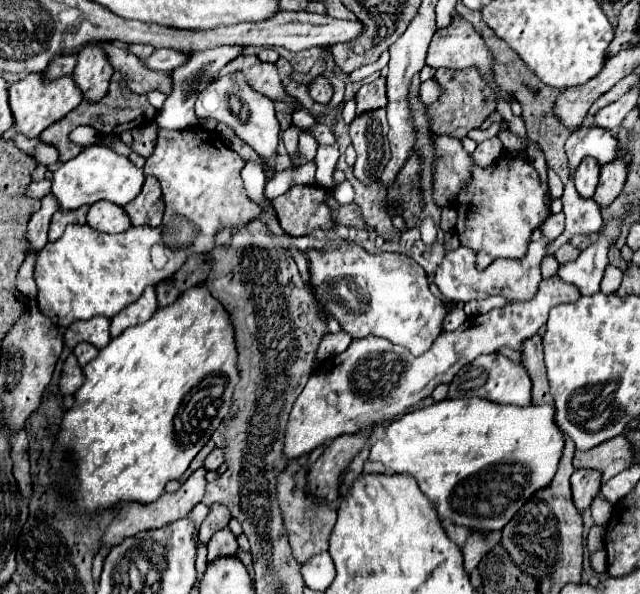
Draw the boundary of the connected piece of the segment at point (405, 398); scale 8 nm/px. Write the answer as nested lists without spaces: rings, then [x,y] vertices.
[[[557,275],[549,277],[549,279],[543,279],[541,285],[539,285],[537,295],[533,299],[507,303],[507,305],[503,305],[499,309],[491,309],[489,313],[469,317],[463,327],[459,327],[455,331],[443,331],[435,339],[431,349],[425,351],[419,357],[413,357],[405,347],[393,345],[393,343],[389,343],[387,339],[381,339],[381,337],[367,337],[367,339],[359,339],[359,341],[355,339],[347,347],[347,351],[343,351],[341,355],[331,357],[327,367],[326,363],[322,363],[318,367],[318,371],[311,374],[305,389],[301,391],[297,401],[293,403],[293,409],[291,409],[291,415],[289,415],[289,421],[287,421],[287,429],[285,429],[283,457],[287,461],[299,459],[303,455],[309,455],[315,447],[325,445],[327,439],[335,439],[335,437],[339,437],[343,433],[357,433],[359,429],[365,429],[369,425],[379,423],[383,417],[395,417],[395,415],[405,413],[405,409],[409,409],[411,405],[415,405],[423,397],[431,395],[431,391],[439,383],[451,383],[451,379],[457,375],[457,371],[461,367],[465,367],[467,363],[471,363],[473,359],[477,359],[479,355],[495,353],[501,347],[509,347],[509,349],[521,351],[523,343],[537,333],[537,327],[545,325],[547,313],[549,313],[551,307],[555,307],[559,303],[577,301],[579,297],[581,297],[581,293],[573,283],[565,283]]]

